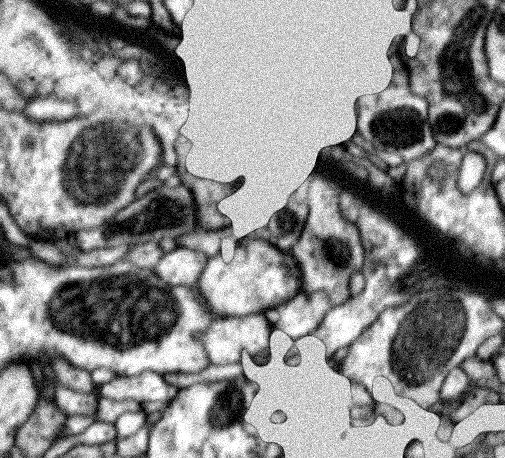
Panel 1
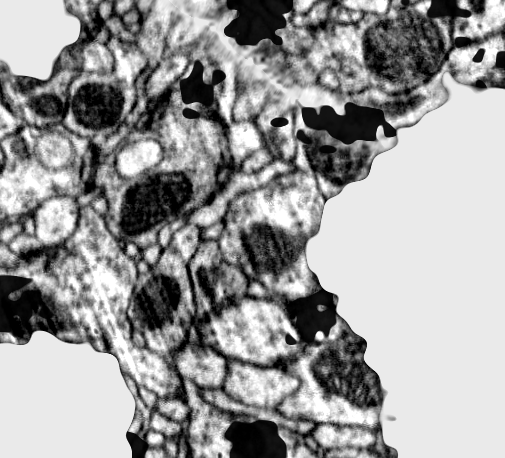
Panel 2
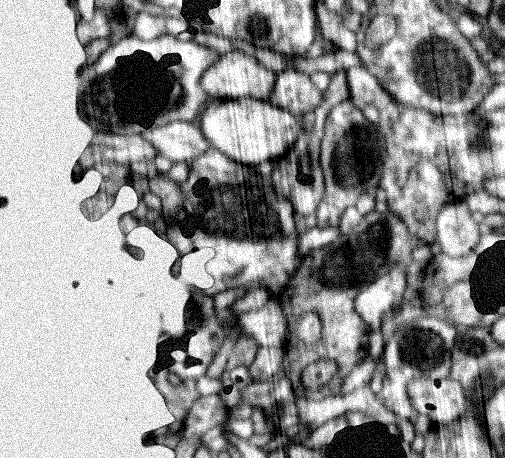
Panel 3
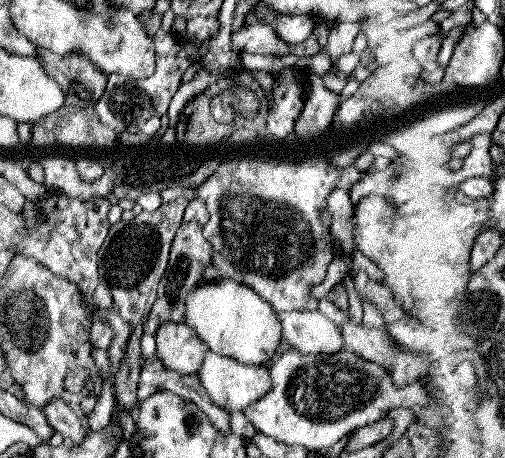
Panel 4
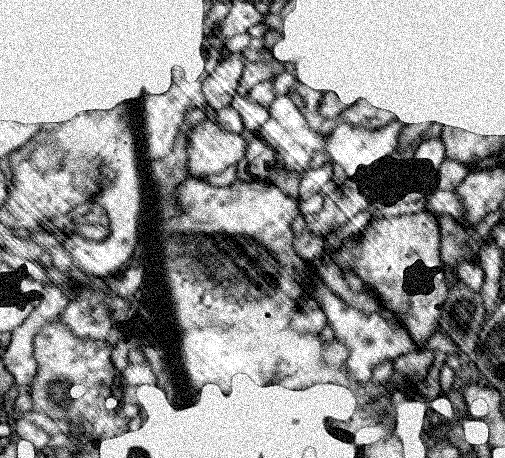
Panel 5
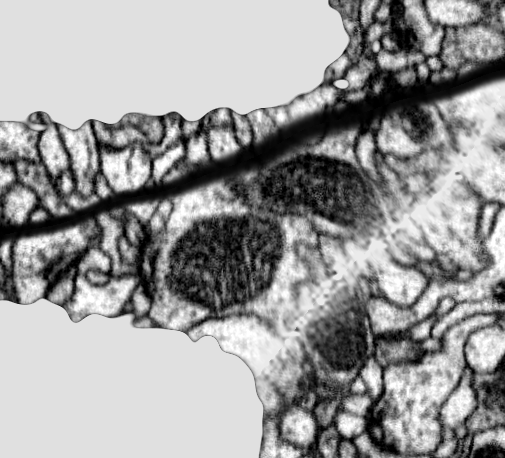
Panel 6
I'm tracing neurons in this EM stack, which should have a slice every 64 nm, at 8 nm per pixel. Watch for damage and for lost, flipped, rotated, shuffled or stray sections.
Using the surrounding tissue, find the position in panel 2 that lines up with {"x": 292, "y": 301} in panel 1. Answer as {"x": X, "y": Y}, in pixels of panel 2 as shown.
{"x": 195, "y": 347}

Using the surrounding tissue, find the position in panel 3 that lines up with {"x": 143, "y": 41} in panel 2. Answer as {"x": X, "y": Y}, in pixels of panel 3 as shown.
{"x": 380, "y": 416}

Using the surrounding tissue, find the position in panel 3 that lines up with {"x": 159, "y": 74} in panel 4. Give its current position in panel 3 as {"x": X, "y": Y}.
{"x": 400, "y": 383}

